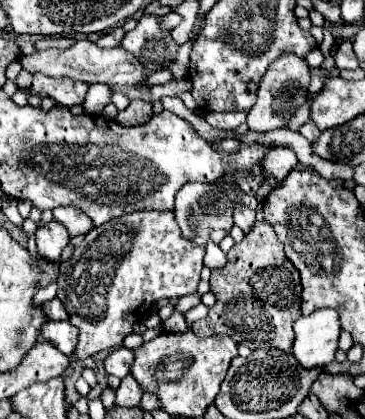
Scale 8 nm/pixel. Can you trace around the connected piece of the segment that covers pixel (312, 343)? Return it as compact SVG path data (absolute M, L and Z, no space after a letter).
M321 308L309 316L301 316L293 330L295 342L291 354L303 368L325 366L335 360L337 340L341 334L337 310Z

